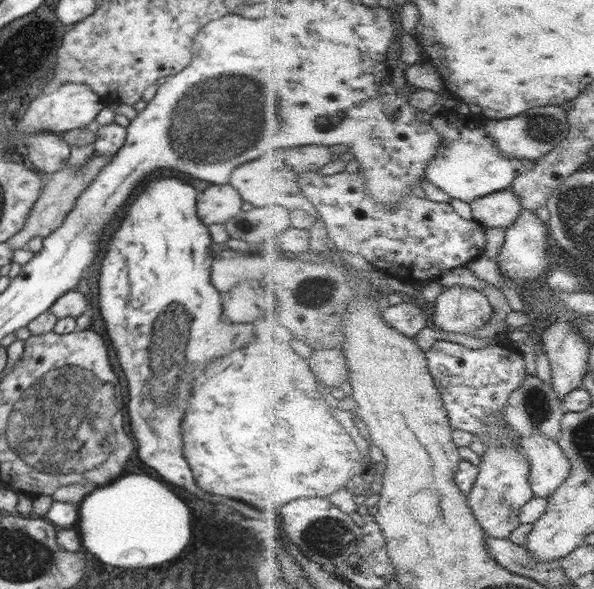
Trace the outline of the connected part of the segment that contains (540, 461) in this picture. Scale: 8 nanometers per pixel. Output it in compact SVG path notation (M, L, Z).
M539 430L531 437L522 438L522 445L526 449L525 453L531 460L532 465L532 487L536 497L547 497L555 495L559 489L572 476L572 461L563 449L559 441L549 437L546 433Z

